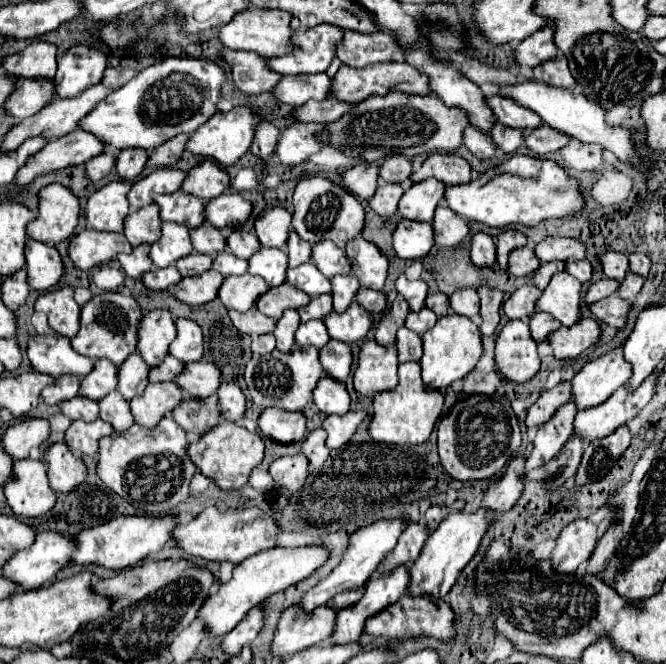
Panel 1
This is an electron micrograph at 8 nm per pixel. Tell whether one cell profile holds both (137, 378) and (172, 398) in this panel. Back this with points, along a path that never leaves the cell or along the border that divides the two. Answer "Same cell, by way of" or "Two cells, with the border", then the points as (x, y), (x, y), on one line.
Two cells, with the border (129, 401), (135, 399), (137, 396), (142, 395), (148, 383)

